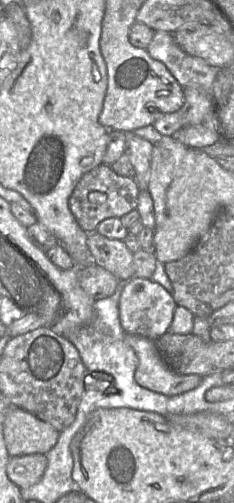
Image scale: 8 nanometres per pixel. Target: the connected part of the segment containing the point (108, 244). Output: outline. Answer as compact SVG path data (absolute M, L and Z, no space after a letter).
M96 231L88 234L87 246L94 263L119 281L129 281L134 277L133 254L123 240L110 239Z

